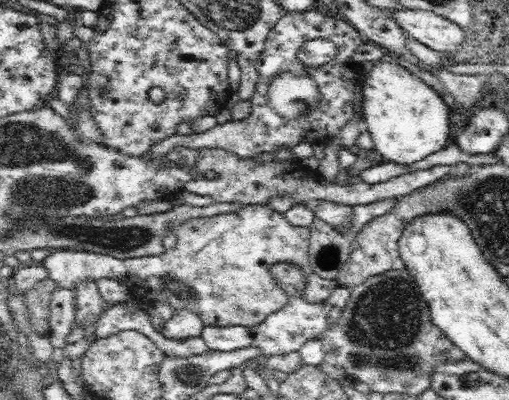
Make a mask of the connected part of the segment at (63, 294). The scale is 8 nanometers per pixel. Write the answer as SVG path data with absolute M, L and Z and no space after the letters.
M57 289L52 296L49 317L49 341L55 348L67 347L67 335L76 321L76 291L75 289Z

